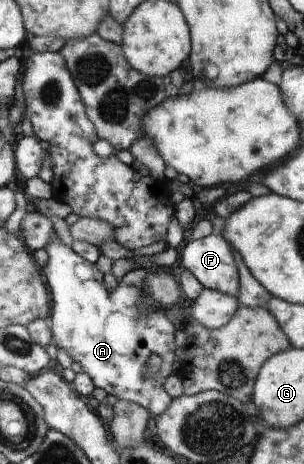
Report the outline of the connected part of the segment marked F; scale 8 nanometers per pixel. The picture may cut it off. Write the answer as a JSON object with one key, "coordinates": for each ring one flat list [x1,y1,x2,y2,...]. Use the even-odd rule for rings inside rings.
{"coordinates":[[210,234,187,243,178,256,205,288,237,299,241,283,232,251,224,237]]}

